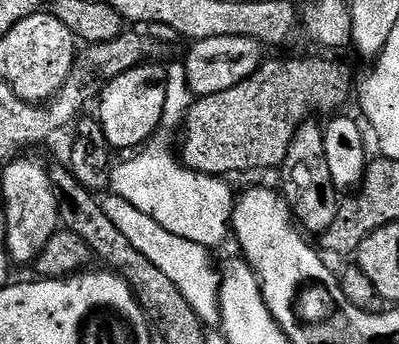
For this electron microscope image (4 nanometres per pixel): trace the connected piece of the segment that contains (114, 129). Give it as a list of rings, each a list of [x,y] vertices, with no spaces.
[[[141,64],[109,82],[101,92],[97,106],[97,118],[112,149],[137,149],[148,142],[161,127],[164,102],[166,101],[166,77],[168,72],[160,64]]]

